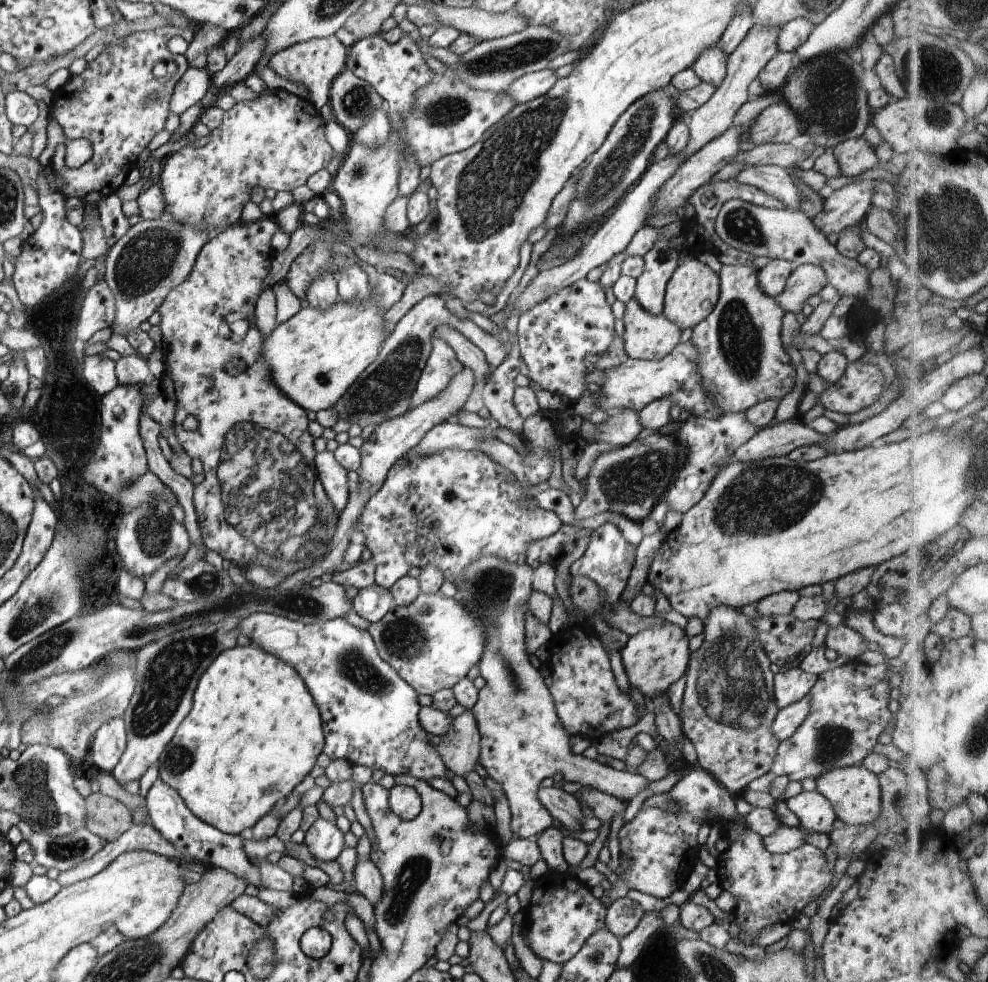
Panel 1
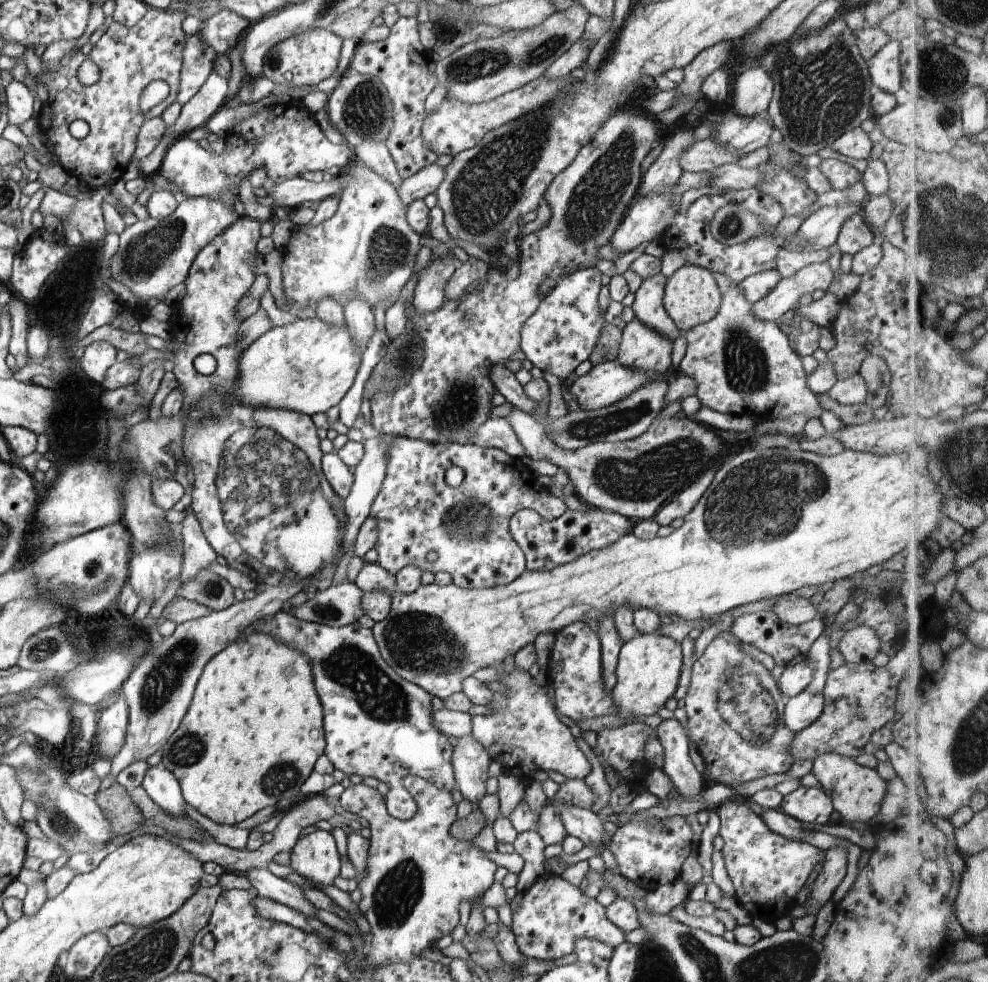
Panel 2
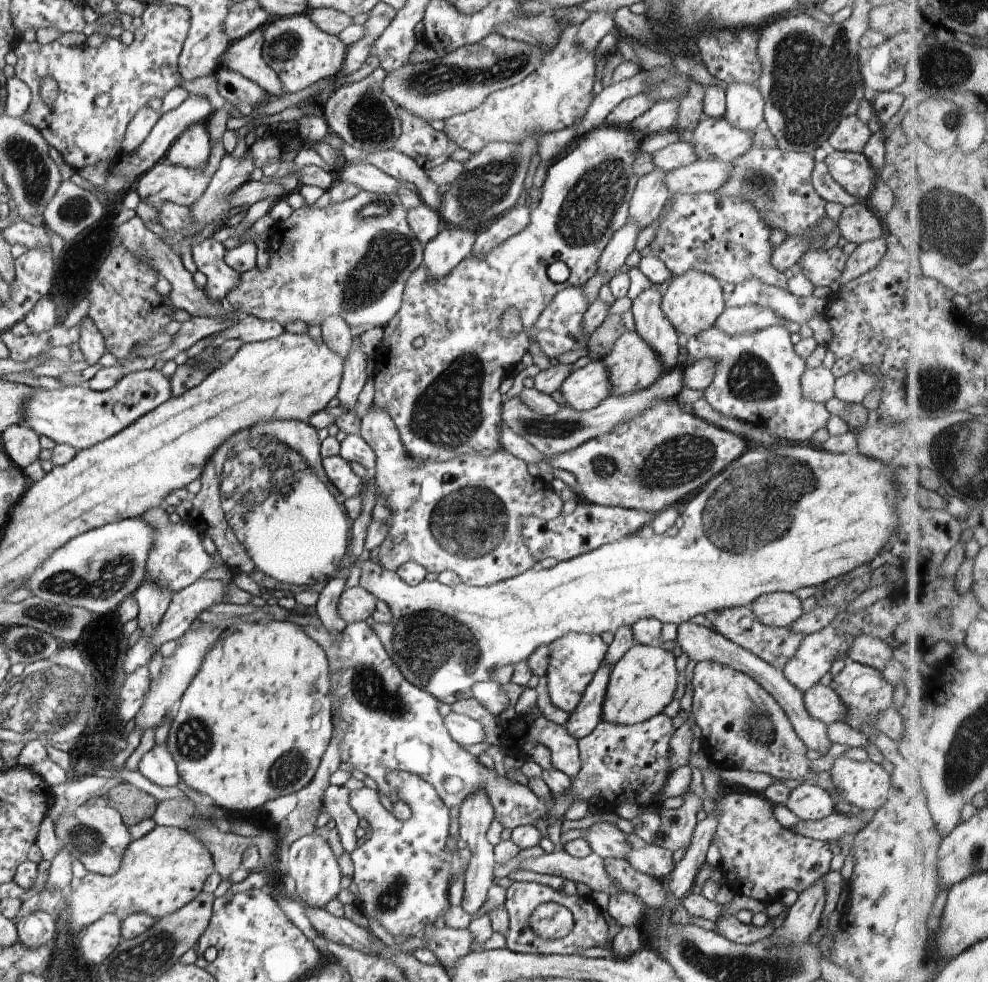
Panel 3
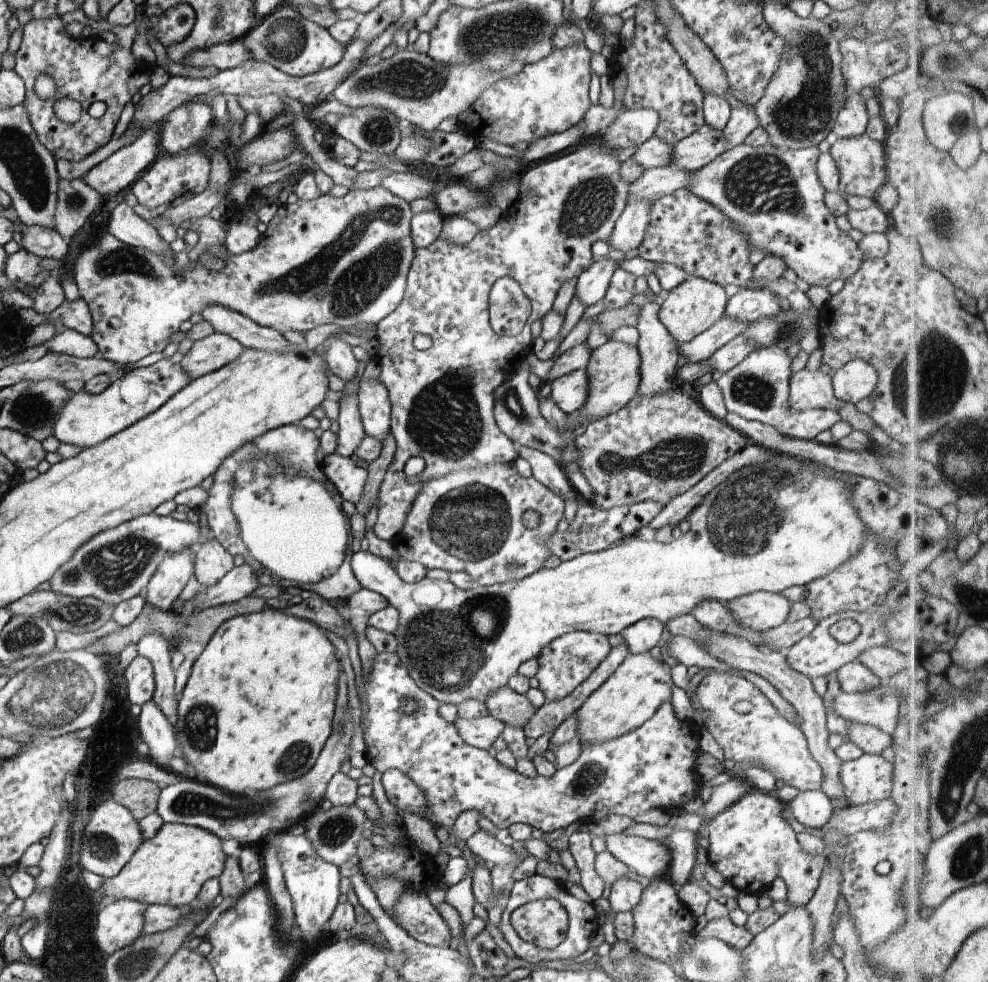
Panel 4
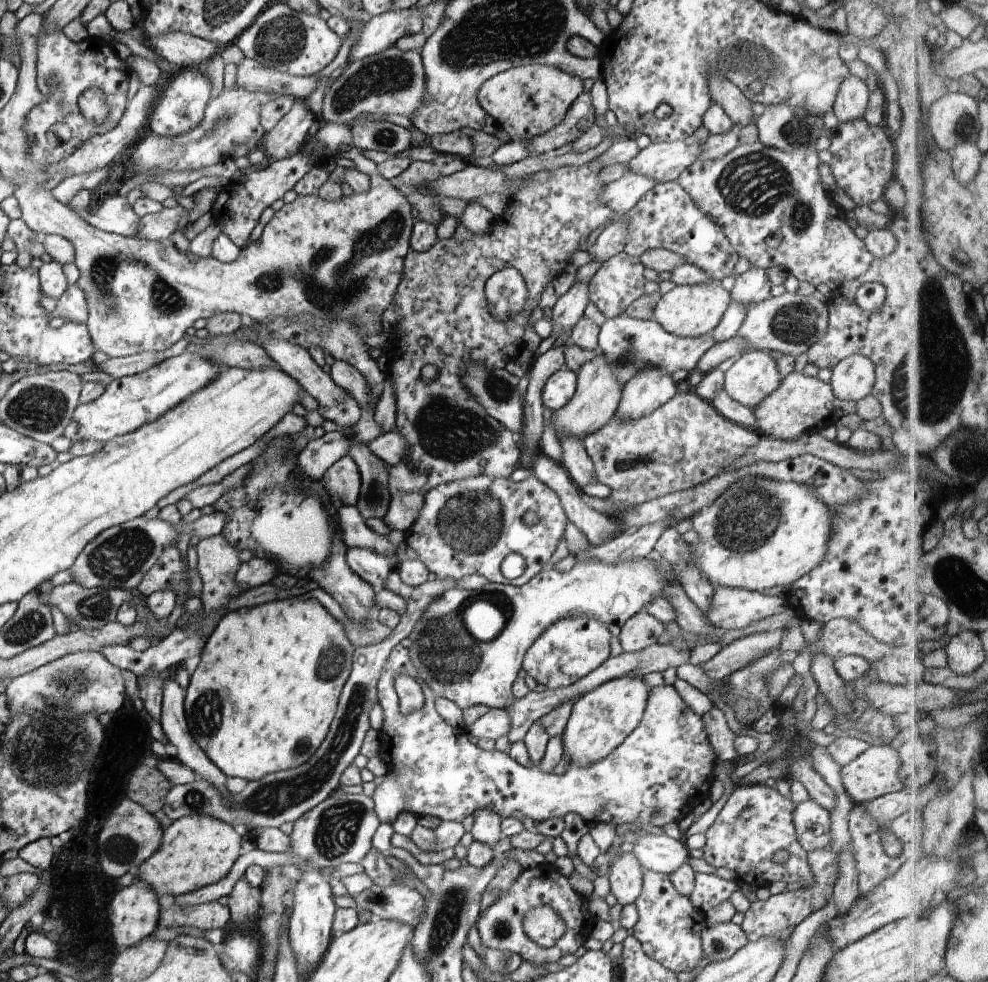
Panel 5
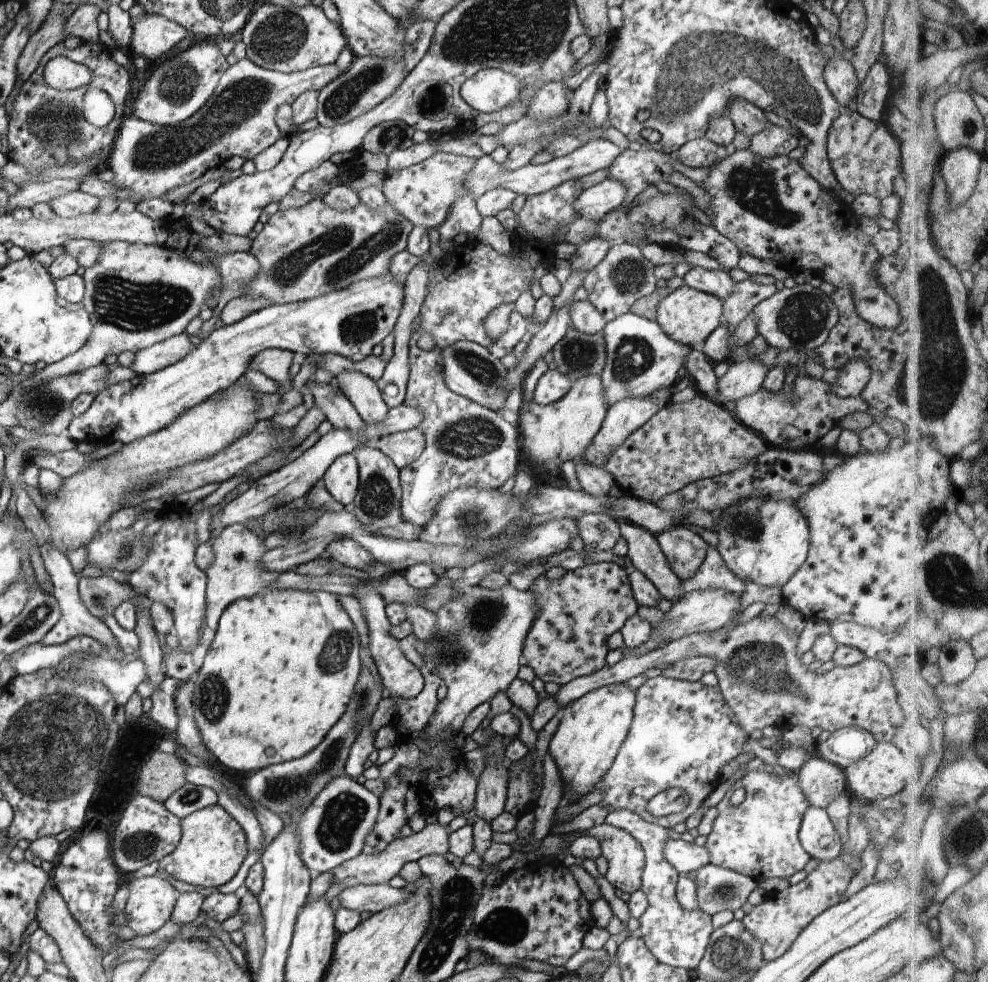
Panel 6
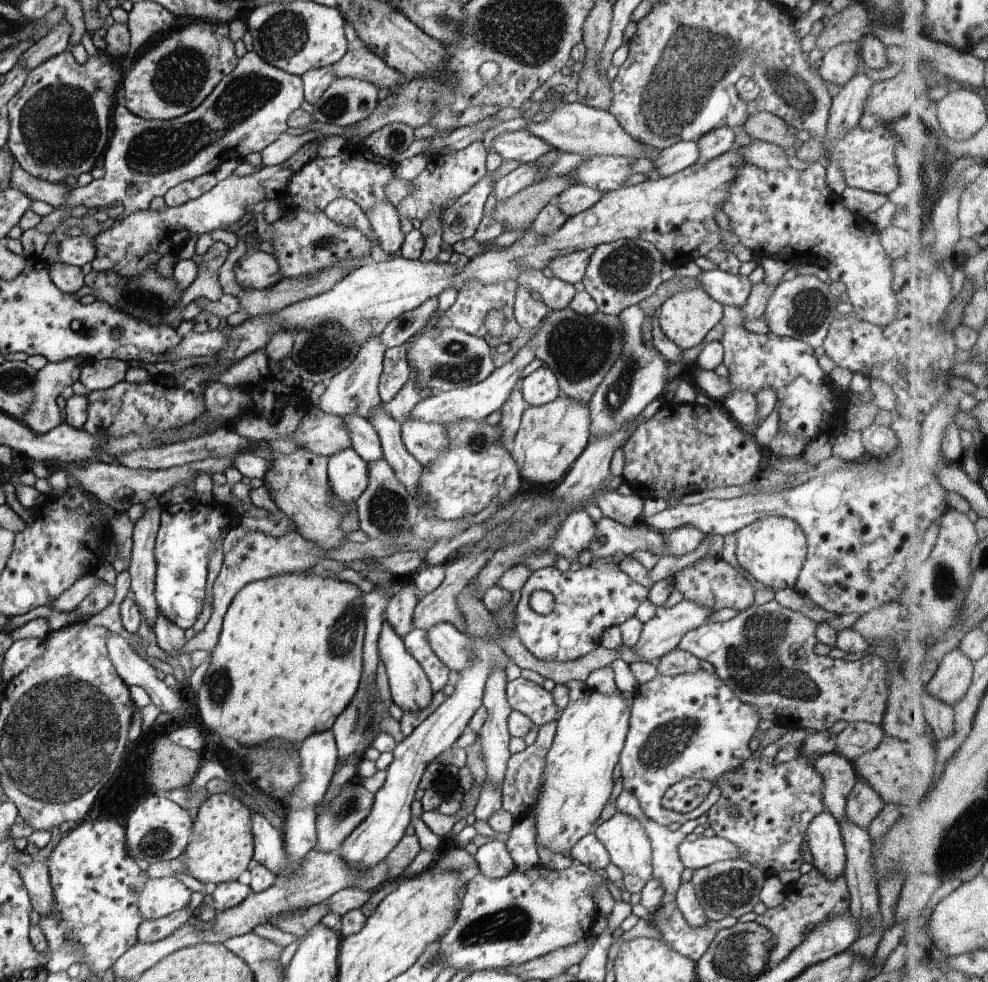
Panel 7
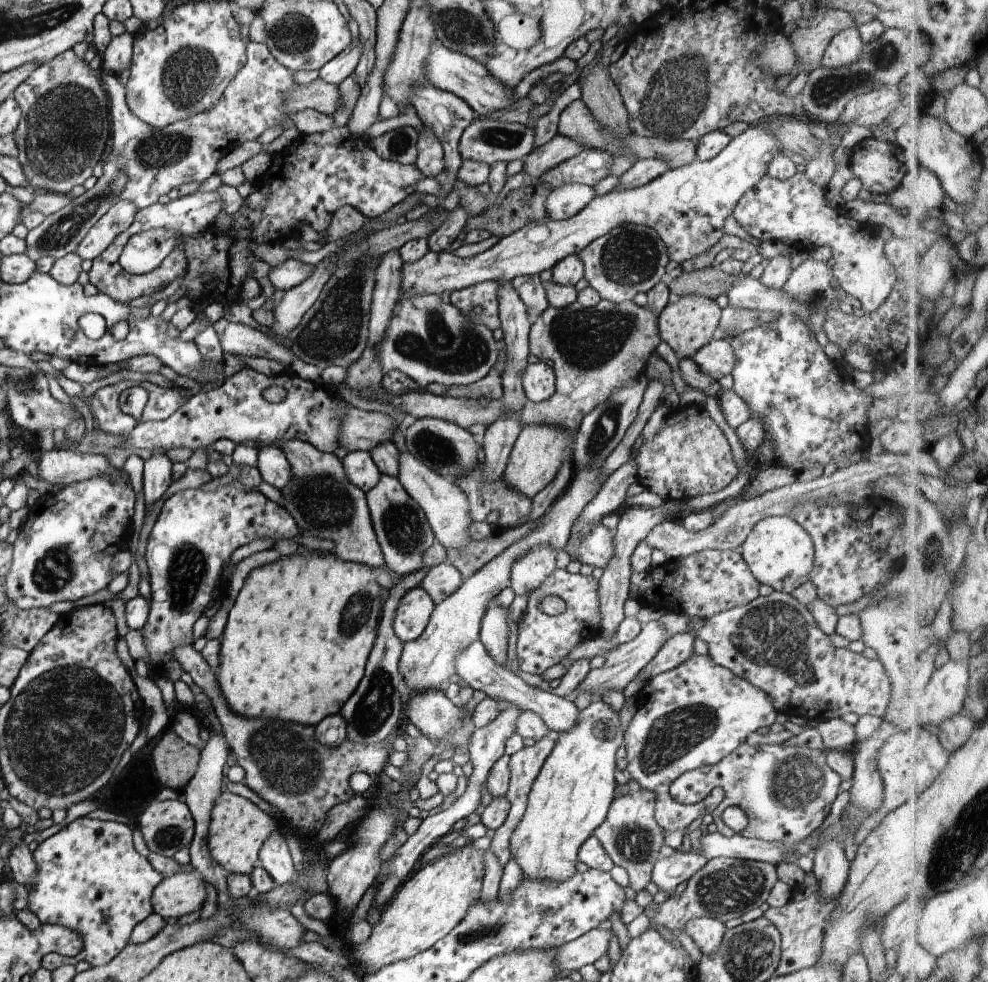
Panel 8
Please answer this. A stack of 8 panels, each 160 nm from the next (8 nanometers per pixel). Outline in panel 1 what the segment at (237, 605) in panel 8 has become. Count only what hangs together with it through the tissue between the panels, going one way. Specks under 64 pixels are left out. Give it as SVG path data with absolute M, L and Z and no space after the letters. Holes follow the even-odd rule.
M237 644L235 647L223 650L200 676L193 694L190 712L185 716L176 734L169 740L162 754L158 757L158 778L178 791L178 794L184 799L186 806L194 816L197 816L206 824L221 830L223 833L237 835L244 828L253 827L264 815L270 813L275 805L282 803L286 796L306 778L306 774L309 774L310 770L314 768L317 758L323 752L324 743L319 708L316 706L314 697L310 694L306 683L300 674L296 672L296 669L276 655L263 651L259 646L254 644L241 646Z

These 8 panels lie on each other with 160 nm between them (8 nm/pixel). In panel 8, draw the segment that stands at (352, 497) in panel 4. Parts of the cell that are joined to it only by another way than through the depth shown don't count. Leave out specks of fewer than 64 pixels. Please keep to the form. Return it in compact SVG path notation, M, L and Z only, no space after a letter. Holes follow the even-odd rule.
M350 451L342 460L348 480L365 493L381 480L381 472L368 451Z

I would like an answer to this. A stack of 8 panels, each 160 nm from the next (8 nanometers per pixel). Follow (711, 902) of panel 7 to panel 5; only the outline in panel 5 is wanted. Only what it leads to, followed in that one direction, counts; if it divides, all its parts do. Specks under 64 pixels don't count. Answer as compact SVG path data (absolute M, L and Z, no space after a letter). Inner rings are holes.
M695 874L695 887L689 896L696 909L707 913L711 908L728 901L736 890L742 890L745 884L738 881L727 881L717 875Z

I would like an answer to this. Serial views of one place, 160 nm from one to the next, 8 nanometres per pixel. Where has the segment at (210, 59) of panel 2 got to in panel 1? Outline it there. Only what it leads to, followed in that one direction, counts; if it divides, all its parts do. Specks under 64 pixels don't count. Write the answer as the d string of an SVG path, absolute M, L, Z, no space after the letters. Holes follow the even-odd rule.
M189 66L175 86L169 100L169 112L180 116L208 94L211 75L206 68L199 69Z

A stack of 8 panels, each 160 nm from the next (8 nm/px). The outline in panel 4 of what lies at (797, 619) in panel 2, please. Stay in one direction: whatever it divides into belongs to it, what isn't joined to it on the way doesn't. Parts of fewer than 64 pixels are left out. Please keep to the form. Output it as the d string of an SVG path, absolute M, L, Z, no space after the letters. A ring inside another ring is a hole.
M756 591L725 605L741 627L761 632L786 622L792 602L780 593Z

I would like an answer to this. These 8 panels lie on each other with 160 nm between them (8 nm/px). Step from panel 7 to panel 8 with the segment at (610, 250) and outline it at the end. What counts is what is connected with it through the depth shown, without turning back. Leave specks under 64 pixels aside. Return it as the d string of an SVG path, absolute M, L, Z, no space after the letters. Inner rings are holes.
M630 223L616 226L596 238L577 255L584 263L589 286L594 287L602 299L613 303L632 301L636 294L647 293L661 281L670 261L665 242L652 227Z

